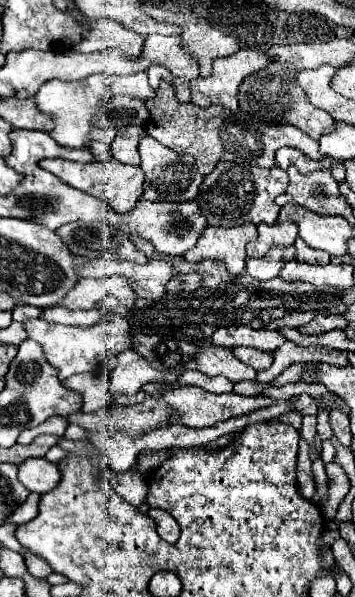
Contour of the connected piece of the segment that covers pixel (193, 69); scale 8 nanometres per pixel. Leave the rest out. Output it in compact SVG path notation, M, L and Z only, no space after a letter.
M147 36L143 56L139 58L165 66L175 76L175 98L179 102L189 100L189 82L199 76L199 64L191 56L187 56L185 48L181 46L181 36Z

